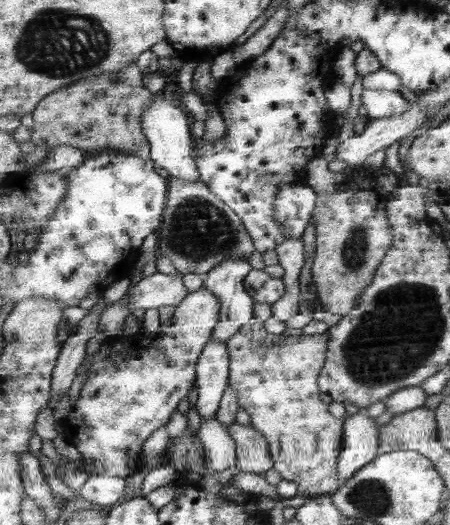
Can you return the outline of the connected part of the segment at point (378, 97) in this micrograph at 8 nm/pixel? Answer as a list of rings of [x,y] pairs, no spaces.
[[[363,90],[361,101],[373,119],[401,116],[410,107],[409,100],[399,91]]]

